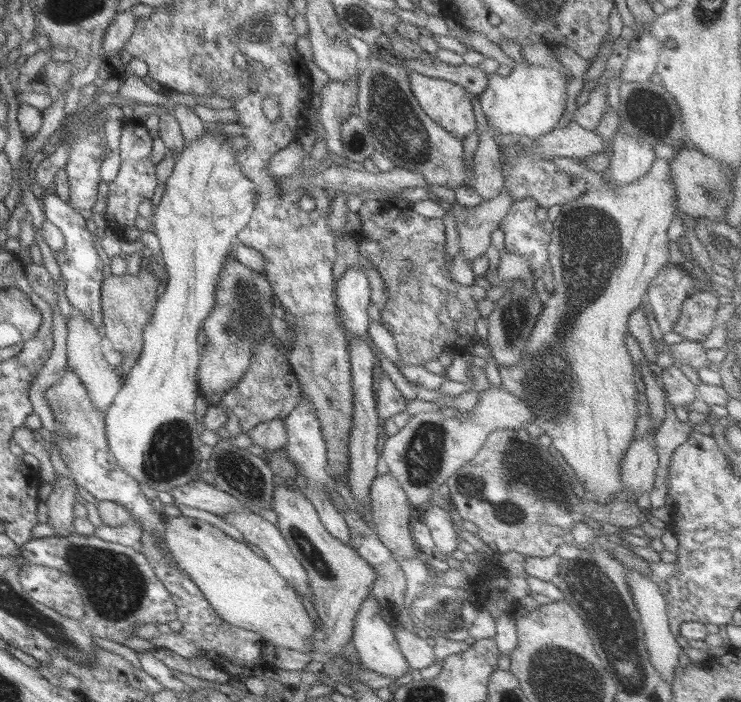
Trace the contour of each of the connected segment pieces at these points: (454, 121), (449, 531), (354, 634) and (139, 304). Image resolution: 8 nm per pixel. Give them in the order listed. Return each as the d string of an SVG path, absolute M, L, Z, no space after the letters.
M408 72L407 77L411 94L431 121L434 121L435 124L455 139L462 140L465 136L474 132L476 123L471 108L472 95L465 92L464 88L445 80L421 76L417 72Z
M432 504L425 507L422 513L423 525L428 529L430 540L437 555L447 555L457 549L455 526L448 513Z
M369 592L354 617L353 629L351 629L351 644L353 649L356 650L357 661L359 661L363 669L373 671L381 676L391 677L398 683L414 676L414 674L399 650L391 628L379 617L378 613L378 605Z
M141 268L137 276L130 276L126 272L121 276L105 276L101 281L101 292L100 292L100 311L101 311L101 332L102 335L111 342L111 348L115 352L119 352L121 359L119 364L116 366L116 370L119 373L121 381L127 377L127 371L133 367L133 363L139 357L141 352L142 332L143 327L147 325L149 317L153 312L153 305L157 300L156 288L159 284L159 280L155 278L154 272L149 272L145 268Z

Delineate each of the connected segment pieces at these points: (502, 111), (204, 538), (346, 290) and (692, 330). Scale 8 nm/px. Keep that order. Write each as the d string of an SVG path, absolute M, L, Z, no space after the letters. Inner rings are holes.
M514 64L507 76L489 74L486 87L478 95L487 131L492 135L523 135L536 140L557 126L564 111L568 78L554 68Z
M181 515L177 518L165 518L164 524L165 533L162 535L162 540L170 557L175 561L179 570L197 585L205 601L221 621L253 632L263 643L274 646L275 650L285 648L285 650L297 650L297 652L310 655L310 638L314 624L305 612L294 588L291 588L291 585L287 584L287 581L283 580L283 577L275 572L275 569L271 568L264 558L259 558L245 544L229 538L207 522Z
M346 268L334 289L334 306L346 335L368 338L369 286L363 272L358 268Z
M702 291L689 294L683 301L681 312L671 331L680 334L686 341L701 343L716 326L714 316L719 305L714 292Z

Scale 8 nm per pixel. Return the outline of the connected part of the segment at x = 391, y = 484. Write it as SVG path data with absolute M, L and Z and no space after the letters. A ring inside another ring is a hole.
M381 474L375 476L368 491L370 497L371 522L374 525L374 534L390 553L395 553L398 559L408 559L419 557L421 553L415 548L410 534L409 520L411 508L407 503L405 494L401 491L399 484L391 474Z

